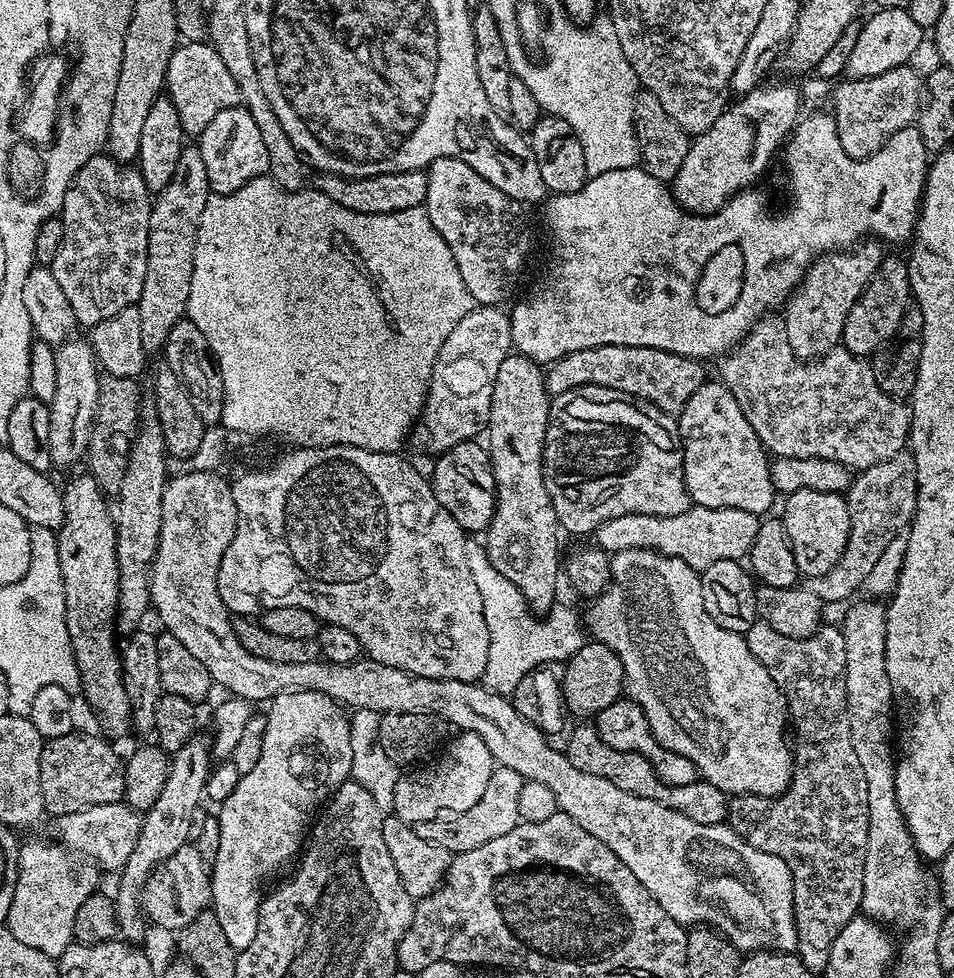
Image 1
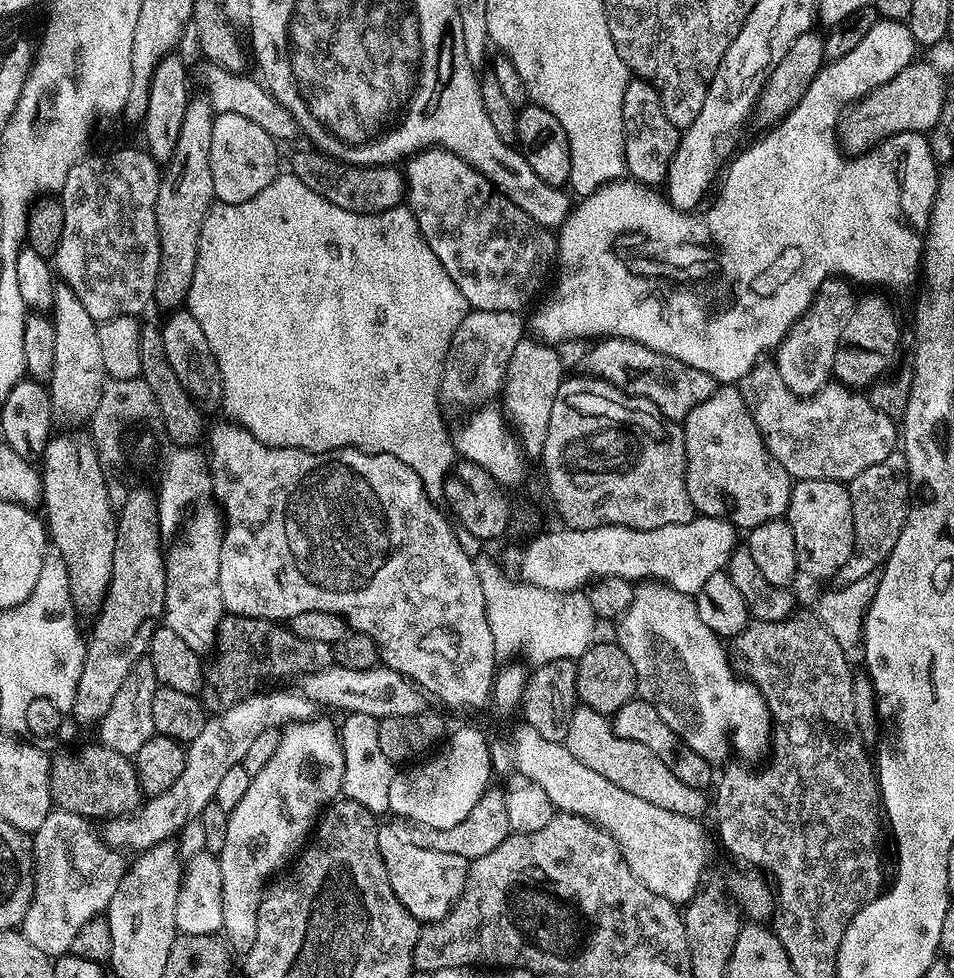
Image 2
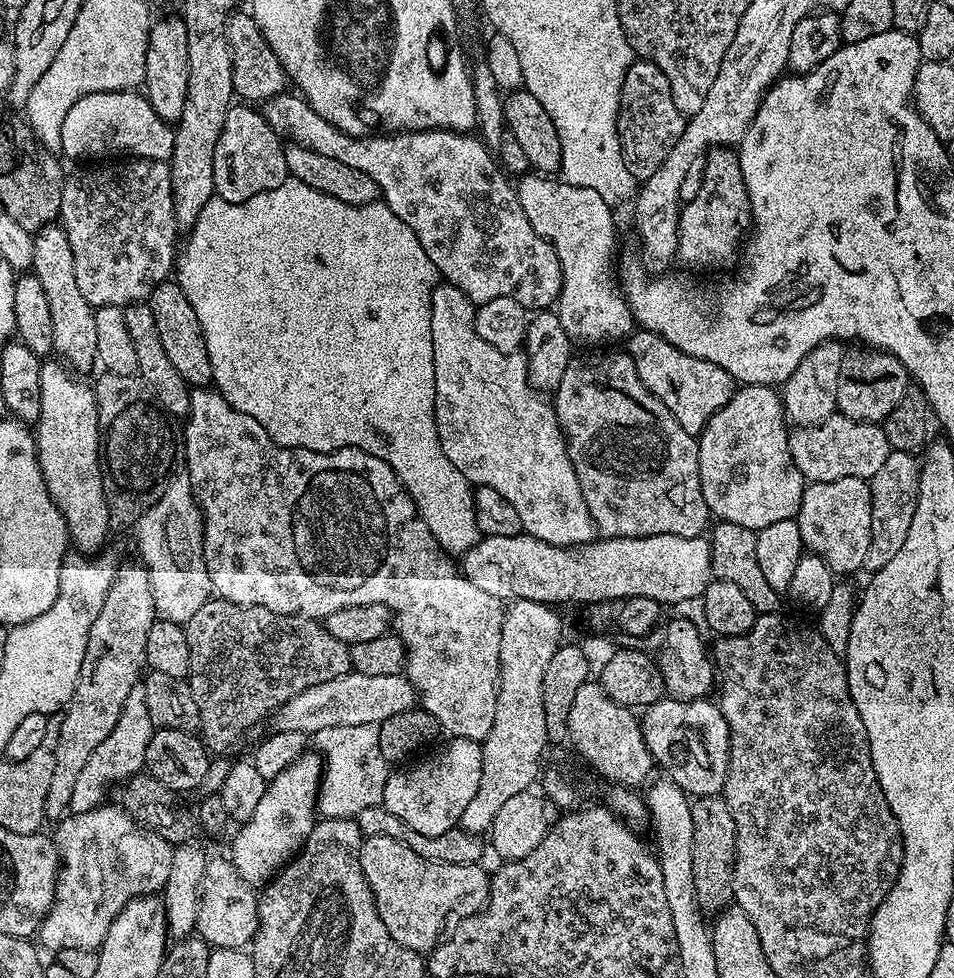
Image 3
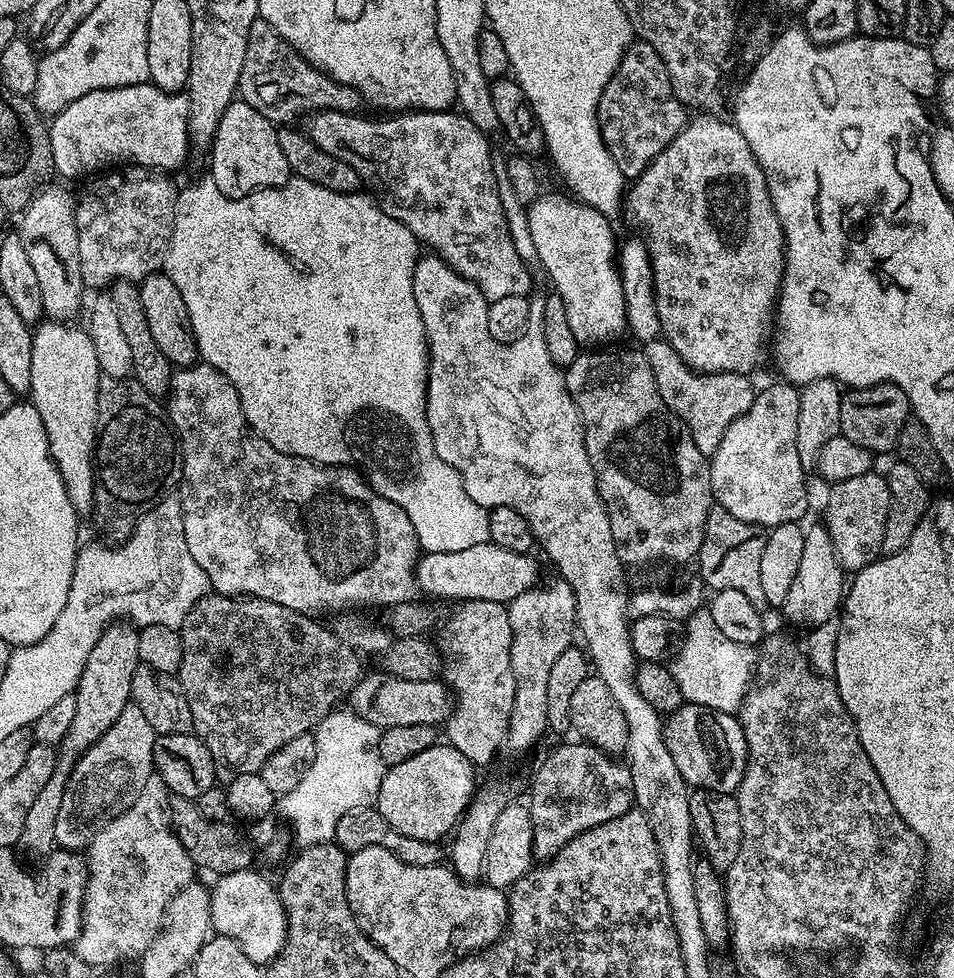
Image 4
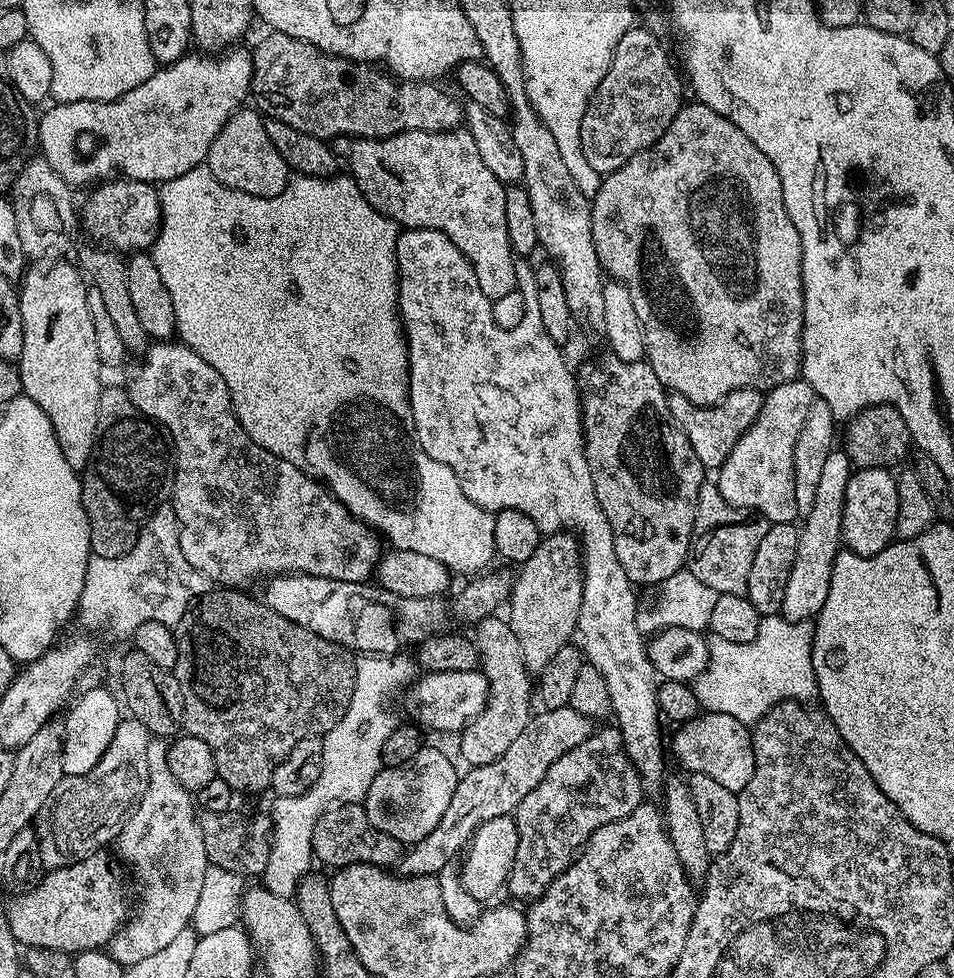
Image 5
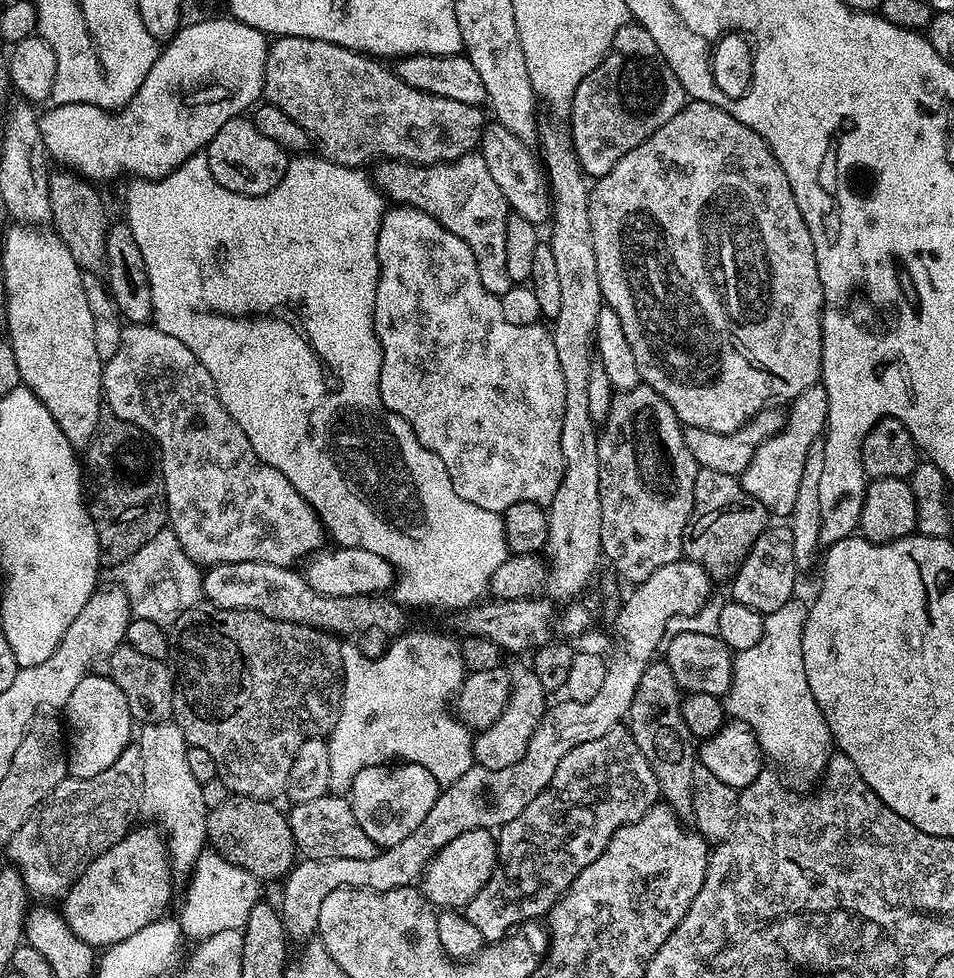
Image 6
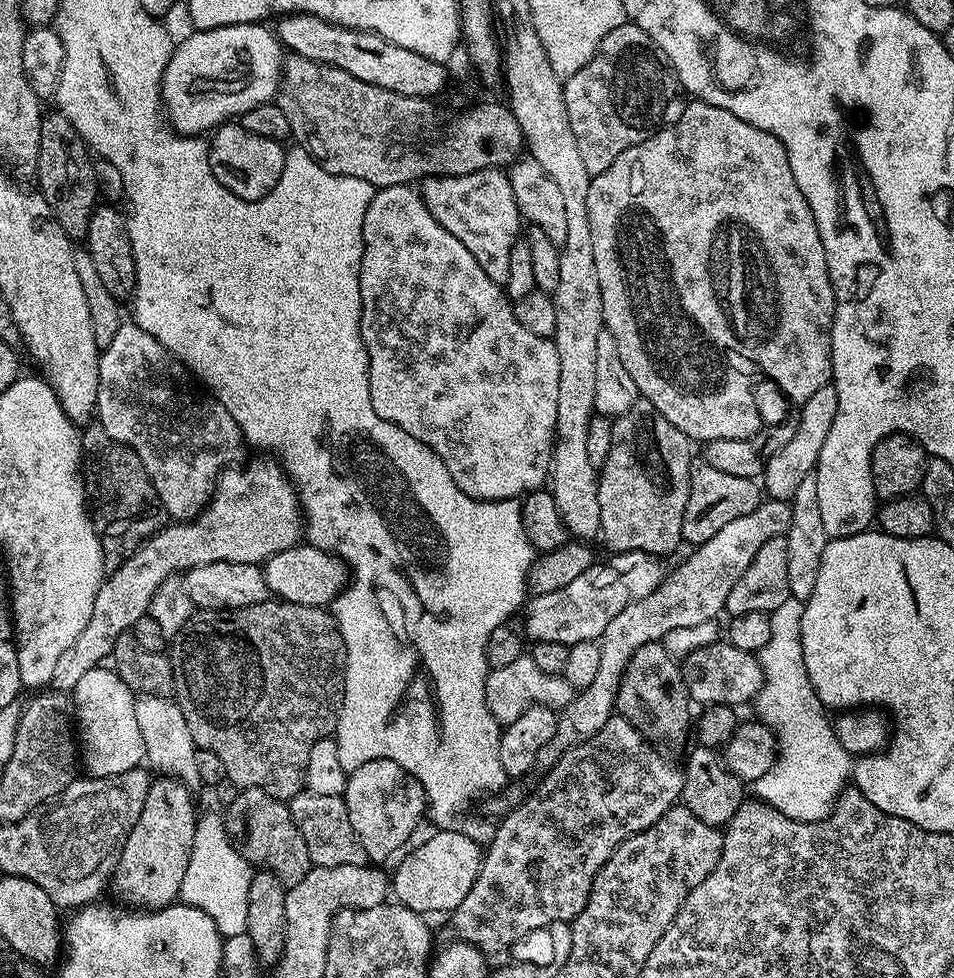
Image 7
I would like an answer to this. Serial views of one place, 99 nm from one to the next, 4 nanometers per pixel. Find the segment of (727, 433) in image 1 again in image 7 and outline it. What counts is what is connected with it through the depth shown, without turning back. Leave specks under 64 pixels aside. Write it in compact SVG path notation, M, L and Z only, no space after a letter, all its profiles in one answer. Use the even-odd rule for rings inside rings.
M832 383L822 386L799 409L800 420L795 421L796 433L786 446L782 446L773 456L767 457L762 477L762 488L773 500L791 501L798 490L802 478L813 475L816 471L818 454L822 454L822 446L830 435L830 425L834 422L834 414L838 414L838 390Z

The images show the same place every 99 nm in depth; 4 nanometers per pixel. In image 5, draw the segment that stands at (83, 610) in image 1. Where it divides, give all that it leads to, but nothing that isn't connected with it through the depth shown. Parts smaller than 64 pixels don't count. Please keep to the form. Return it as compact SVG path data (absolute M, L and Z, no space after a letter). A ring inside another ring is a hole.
M60 258L55 262L33 263L19 281L22 354L18 367L23 395L38 402L38 406L42 406L42 414L50 418L54 438L58 438L58 446L62 446L66 462L70 462L74 469L84 470L94 450L98 430L102 365L98 346L94 343L90 306L86 306L89 285L81 269L66 261Z

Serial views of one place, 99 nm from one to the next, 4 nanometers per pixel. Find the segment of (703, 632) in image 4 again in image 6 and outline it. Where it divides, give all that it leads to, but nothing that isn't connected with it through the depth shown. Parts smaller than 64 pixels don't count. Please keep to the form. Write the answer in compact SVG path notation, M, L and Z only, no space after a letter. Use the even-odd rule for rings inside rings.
M793 598L786 606L764 616L764 633L758 638L758 646L735 653L732 685L723 701L729 717L744 720L754 730L761 753L767 759L769 756L777 769L789 768L789 781L815 785L828 765L834 741L822 710L818 710L818 702L814 702L814 694L810 694L802 662L802 630L808 609L807 603Z

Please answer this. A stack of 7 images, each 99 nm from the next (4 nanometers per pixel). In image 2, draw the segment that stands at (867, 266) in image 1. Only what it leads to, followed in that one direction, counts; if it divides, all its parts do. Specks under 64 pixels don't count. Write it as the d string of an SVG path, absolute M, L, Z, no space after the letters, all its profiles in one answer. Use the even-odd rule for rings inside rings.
M843 279L825 280L816 293L811 308L801 316L774 352L774 363L789 388L800 394L811 394L829 383L832 368L837 367L836 354L840 350L842 326L854 307L853 289Z

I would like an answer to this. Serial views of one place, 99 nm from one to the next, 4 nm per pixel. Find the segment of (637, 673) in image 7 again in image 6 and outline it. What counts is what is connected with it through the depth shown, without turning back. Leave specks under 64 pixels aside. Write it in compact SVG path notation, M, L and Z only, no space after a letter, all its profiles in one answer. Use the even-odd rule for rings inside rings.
M653 659L652 663L646 666L646 670L642 670L638 690L634 690L634 698L630 702L626 717L626 727L631 732L638 750L646 754L646 762L650 762L654 778L658 778L663 803L670 805L677 816L688 818L691 817L694 806L694 766L698 762L698 748L694 743L692 731L682 719L681 699L680 683L674 678L667 659Z

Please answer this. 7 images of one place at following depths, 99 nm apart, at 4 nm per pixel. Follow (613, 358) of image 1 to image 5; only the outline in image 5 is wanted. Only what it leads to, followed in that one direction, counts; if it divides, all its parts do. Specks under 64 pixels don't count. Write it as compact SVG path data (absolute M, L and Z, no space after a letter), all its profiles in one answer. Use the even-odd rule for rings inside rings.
M743 388L742 390L734 390L719 404L701 406L690 402L690 398L682 398L682 394L674 392L669 395L668 405L670 406L670 414L674 414L676 424L686 434L690 446L694 446L694 454L698 454L698 462L702 462L705 470L719 470L726 462L726 458L730 458L730 450L734 450L738 438L742 438L742 434L746 434L748 427L758 418L758 412L762 410L764 398L765 393L761 389Z

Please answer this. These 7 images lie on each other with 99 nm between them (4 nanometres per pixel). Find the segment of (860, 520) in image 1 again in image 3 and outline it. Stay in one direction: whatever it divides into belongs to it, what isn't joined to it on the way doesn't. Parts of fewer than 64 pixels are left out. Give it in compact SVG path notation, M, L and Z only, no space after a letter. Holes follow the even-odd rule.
M892 451L885 464L871 478L872 485L872 537L870 550L866 550L863 571L871 574L882 570L906 543L910 521L914 519L916 500L920 496L921 461L911 452Z

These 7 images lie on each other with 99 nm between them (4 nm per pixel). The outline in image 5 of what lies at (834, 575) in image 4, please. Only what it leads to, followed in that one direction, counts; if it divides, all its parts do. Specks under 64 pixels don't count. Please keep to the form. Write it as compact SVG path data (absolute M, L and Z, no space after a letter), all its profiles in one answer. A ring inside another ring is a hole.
M833 450L826 458L826 467L814 493L814 506L803 517L804 528L799 529L798 554L794 554L794 570L790 570L790 582L786 582L786 598L782 602L782 614L788 620L815 621L826 606L826 594L830 594L830 574L834 570L836 555L842 551L840 531L842 530L842 506L846 498L846 486L854 468L847 452Z

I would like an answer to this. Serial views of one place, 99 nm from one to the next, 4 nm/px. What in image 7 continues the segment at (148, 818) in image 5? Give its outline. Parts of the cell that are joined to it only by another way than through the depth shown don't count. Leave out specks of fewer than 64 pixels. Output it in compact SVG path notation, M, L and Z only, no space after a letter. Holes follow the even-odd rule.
M137 695L134 714L138 714L138 730L142 730L147 767L161 777L187 784L189 789L199 789L201 782L196 765L197 746L192 740L190 726L186 726L186 714L182 714L175 699L172 696Z

